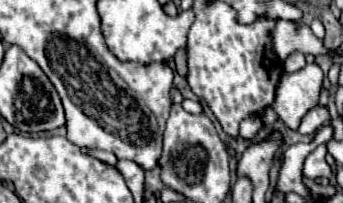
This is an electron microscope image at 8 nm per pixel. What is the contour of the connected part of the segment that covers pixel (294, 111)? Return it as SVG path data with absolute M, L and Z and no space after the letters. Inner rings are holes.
M308 63L302 71L284 75L278 83L274 111L279 119L290 129L298 129L302 117L310 107L318 103L322 87L322 69L320 65Z

